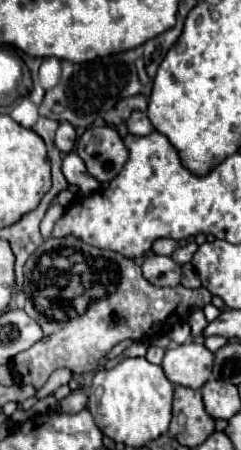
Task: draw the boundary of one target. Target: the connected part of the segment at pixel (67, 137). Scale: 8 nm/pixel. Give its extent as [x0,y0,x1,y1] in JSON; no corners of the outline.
[54,121,76,153]

